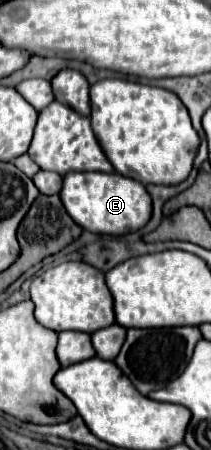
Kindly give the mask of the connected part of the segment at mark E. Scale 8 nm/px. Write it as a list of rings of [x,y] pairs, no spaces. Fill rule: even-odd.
[[[69,172],[59,192],[67,214],[85,230],[95,234],[129,234],[143,228],[151,218],[151,198],[141,182],[117,172]]]

